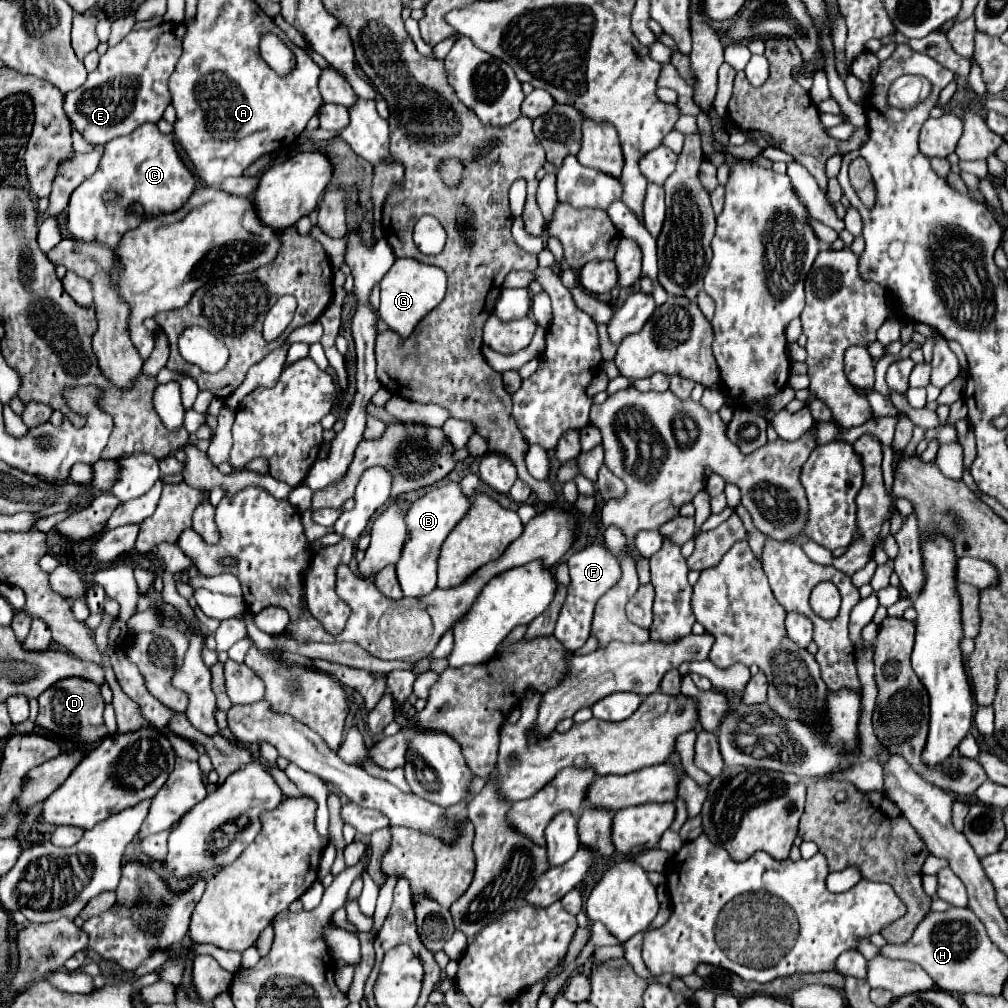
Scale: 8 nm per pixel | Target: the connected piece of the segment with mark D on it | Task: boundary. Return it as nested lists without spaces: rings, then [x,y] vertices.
[[[80,678],[60,680],[52,688],[42,692],[38,696],[38,702],[40,702],[40,712],[36,718],[36,726],[52,732],[56,738],[60,738],[64,742],[94,744],[108,736],[108,728],[102,718],[104,700],[102,700],[100,688],[96,684],[90,684]]]

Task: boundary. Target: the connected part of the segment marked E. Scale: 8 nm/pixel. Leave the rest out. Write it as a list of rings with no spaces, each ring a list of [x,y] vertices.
[[[164,22],[154,28],[132,30],[120,44],[100,56],[100,64],[86,82],[64,96],[64,112],[72,126],[92,146],[126,136],[144,122],[158,122],[170,104],[168,78],[182,52],[184,24]]]

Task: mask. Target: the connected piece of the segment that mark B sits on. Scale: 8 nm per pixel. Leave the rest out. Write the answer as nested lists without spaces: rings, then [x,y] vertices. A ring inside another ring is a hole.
[[[450,482],[440,488],[432,488],[424,498],[410,504],[404,522],[408,528],[408,538],[402,546],[402,556],[396,562],[396,576],[402,586],[404,596],[426,596],[436,588],[436,560],[440,554],[440,546],[450,534],[450,530],[458,524],[460,518],[470,508],[470,500],[460,492],[456,482]]]

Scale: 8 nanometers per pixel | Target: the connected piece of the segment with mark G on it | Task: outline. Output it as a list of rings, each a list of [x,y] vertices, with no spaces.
[[[398,258],[394,266],[386,272],[386,276],[380,280],[378,314],[390,330],[400,334],[402,338],[408,338],[414,332],[416,324],[442,302],[444,292],[446,292],[446,274],[440,268],[422,264],[414,258]]]

